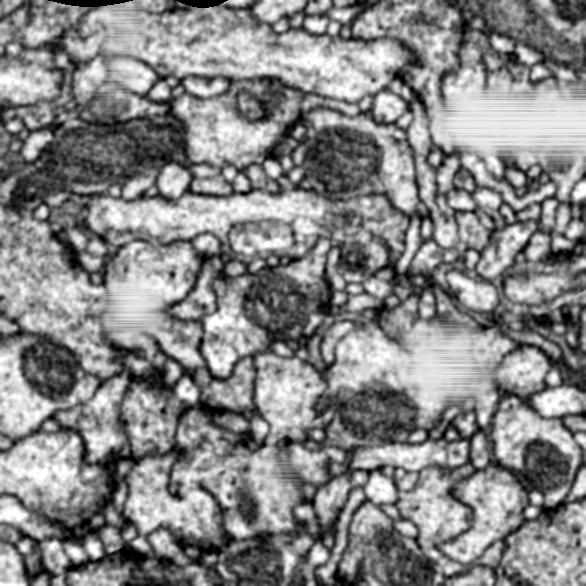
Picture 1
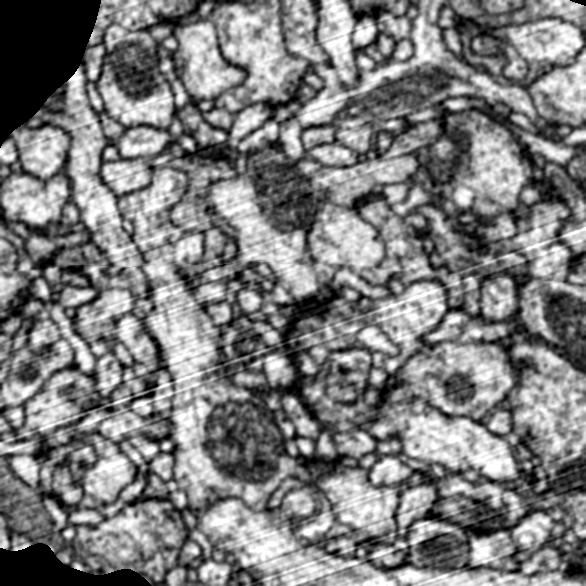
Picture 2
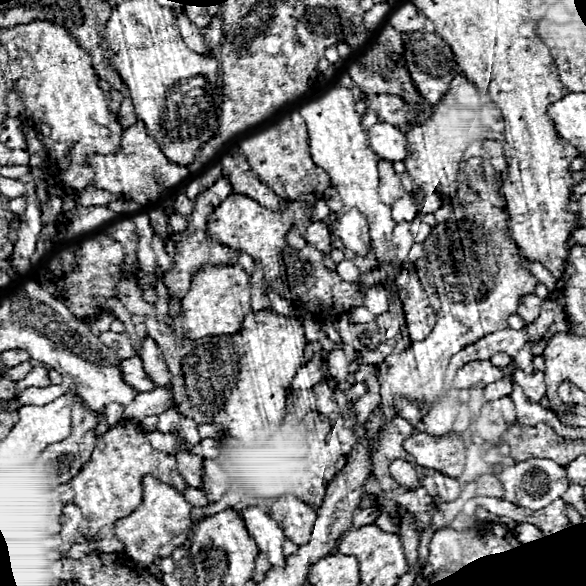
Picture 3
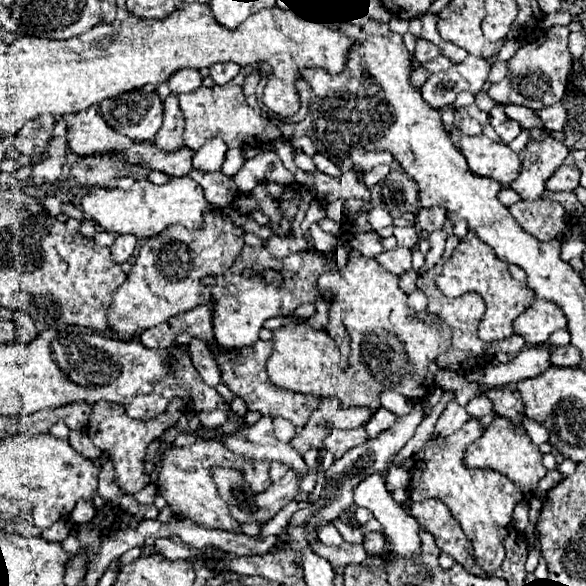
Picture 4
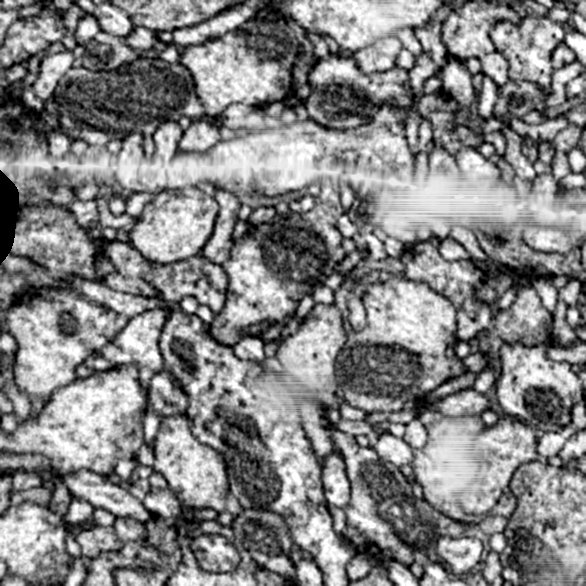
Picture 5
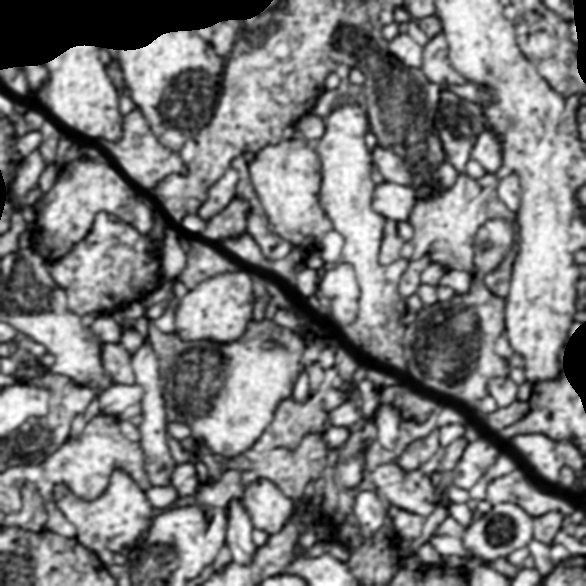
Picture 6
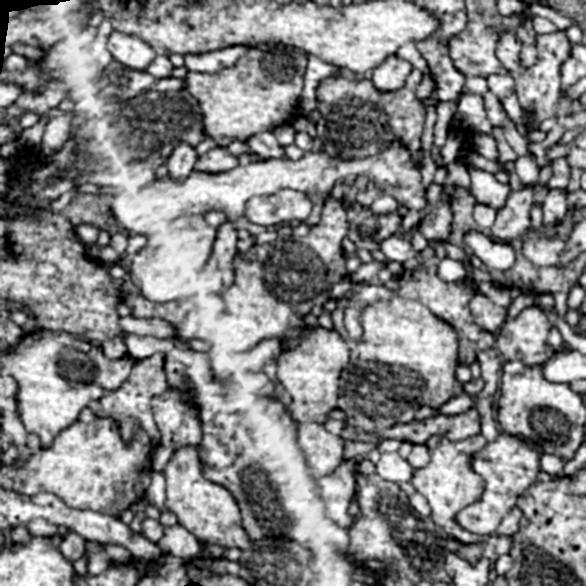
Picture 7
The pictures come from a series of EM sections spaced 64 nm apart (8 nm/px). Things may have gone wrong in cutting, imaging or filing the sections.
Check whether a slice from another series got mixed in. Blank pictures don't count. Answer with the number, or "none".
none

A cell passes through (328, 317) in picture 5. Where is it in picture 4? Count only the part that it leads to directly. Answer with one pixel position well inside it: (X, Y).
(304, 361)

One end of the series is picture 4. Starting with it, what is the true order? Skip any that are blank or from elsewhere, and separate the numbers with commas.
4, 2, 3, 6, 1, 7, 5

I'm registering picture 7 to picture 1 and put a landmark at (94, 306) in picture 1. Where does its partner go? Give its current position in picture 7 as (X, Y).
(117, 299)

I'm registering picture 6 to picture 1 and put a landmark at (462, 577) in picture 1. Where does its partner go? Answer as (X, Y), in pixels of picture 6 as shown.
(36, 499)

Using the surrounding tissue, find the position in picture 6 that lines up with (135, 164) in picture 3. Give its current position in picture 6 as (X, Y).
(127, 149)

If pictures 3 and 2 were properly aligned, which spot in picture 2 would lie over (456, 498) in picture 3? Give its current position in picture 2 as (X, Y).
(58, 298)

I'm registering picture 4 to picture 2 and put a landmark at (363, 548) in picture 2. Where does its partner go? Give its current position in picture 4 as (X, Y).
(203, 77)

